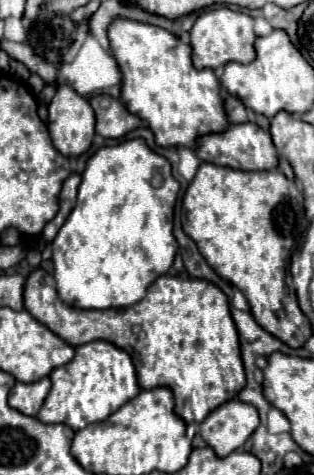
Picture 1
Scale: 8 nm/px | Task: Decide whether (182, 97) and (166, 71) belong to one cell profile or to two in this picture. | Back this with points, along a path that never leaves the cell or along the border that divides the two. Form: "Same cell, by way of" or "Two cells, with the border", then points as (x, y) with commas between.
Same cell, by way of (170, 84)

